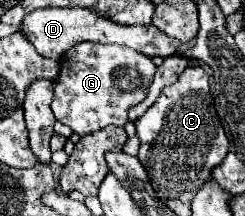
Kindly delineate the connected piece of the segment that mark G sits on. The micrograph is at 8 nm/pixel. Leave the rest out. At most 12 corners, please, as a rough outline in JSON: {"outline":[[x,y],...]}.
{"outline":[[116,44],[60,58],[52,112],[76,134],[124,126],[156,66]]}

